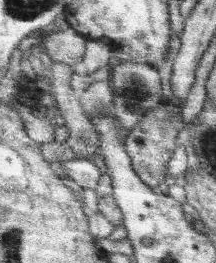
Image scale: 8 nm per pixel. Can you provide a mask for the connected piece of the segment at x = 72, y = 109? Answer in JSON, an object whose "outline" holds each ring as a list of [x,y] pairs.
{"outline":[[[53,59],[51,67],[55,78],[52,91],[57,101],[59,115],[64,118],[69,133],[64,143],[71,147],[78,159],[93,159],[98,153],[99,139],[93,128],[93,122],[88,119],[81,103],[70,88],[69,83],[74,69]]]}

